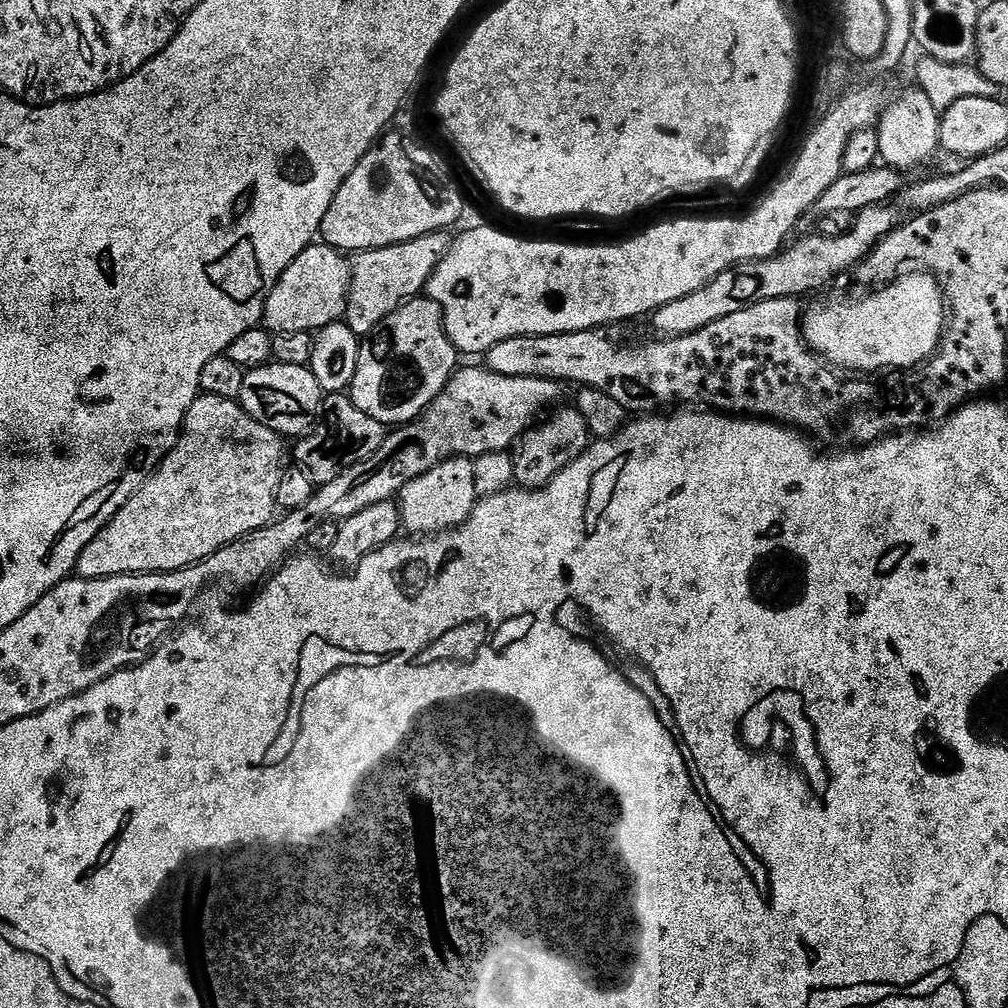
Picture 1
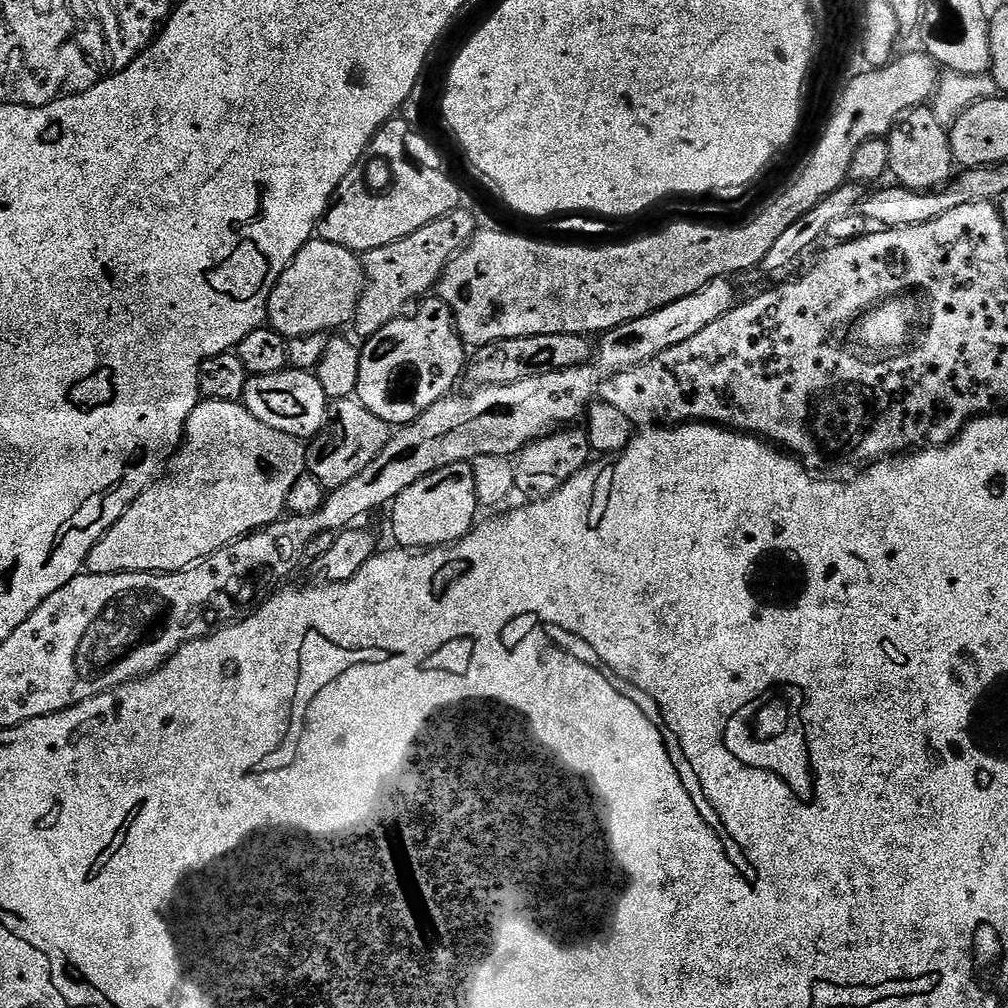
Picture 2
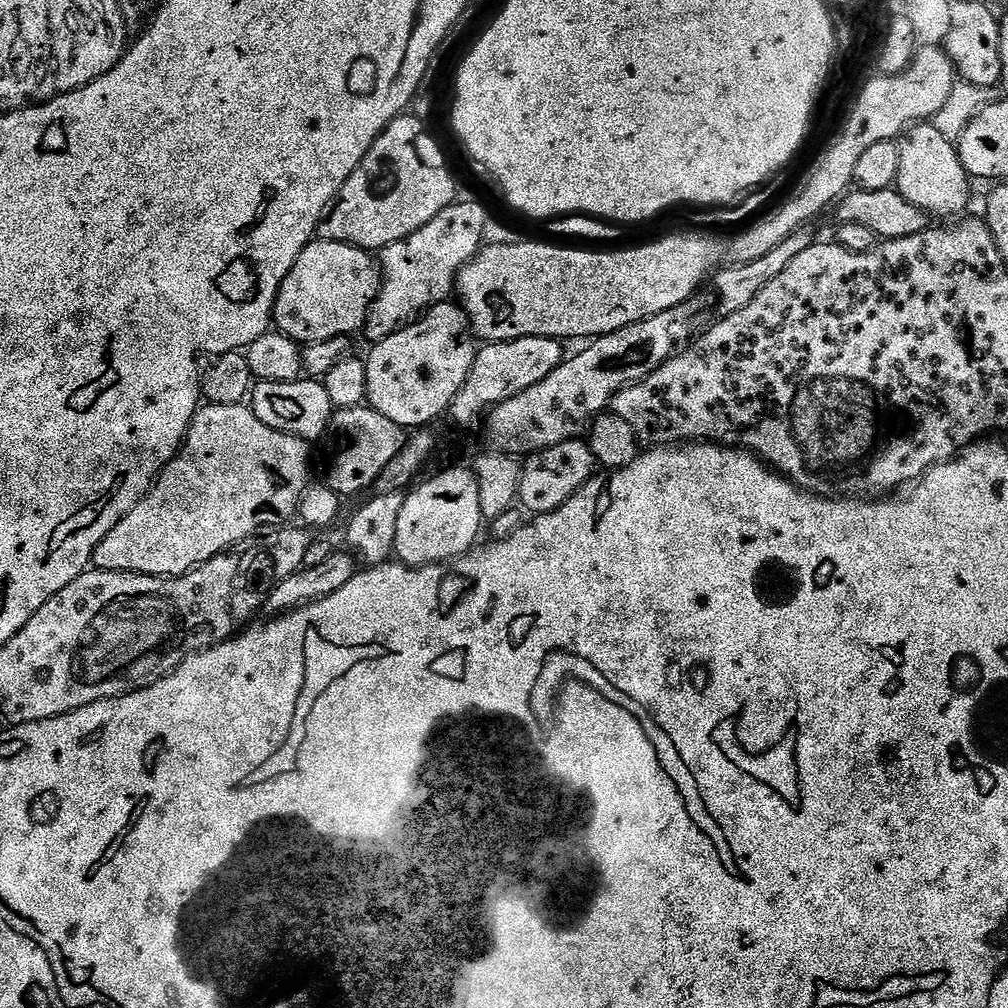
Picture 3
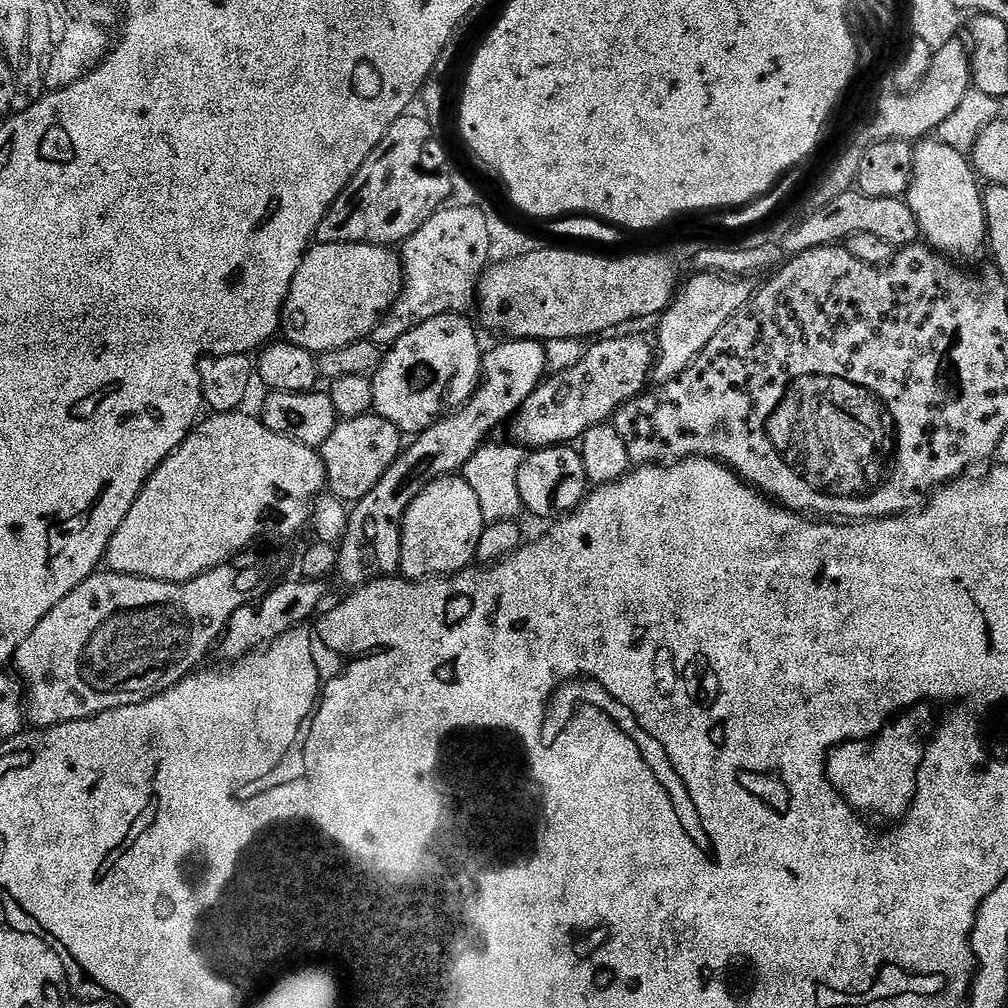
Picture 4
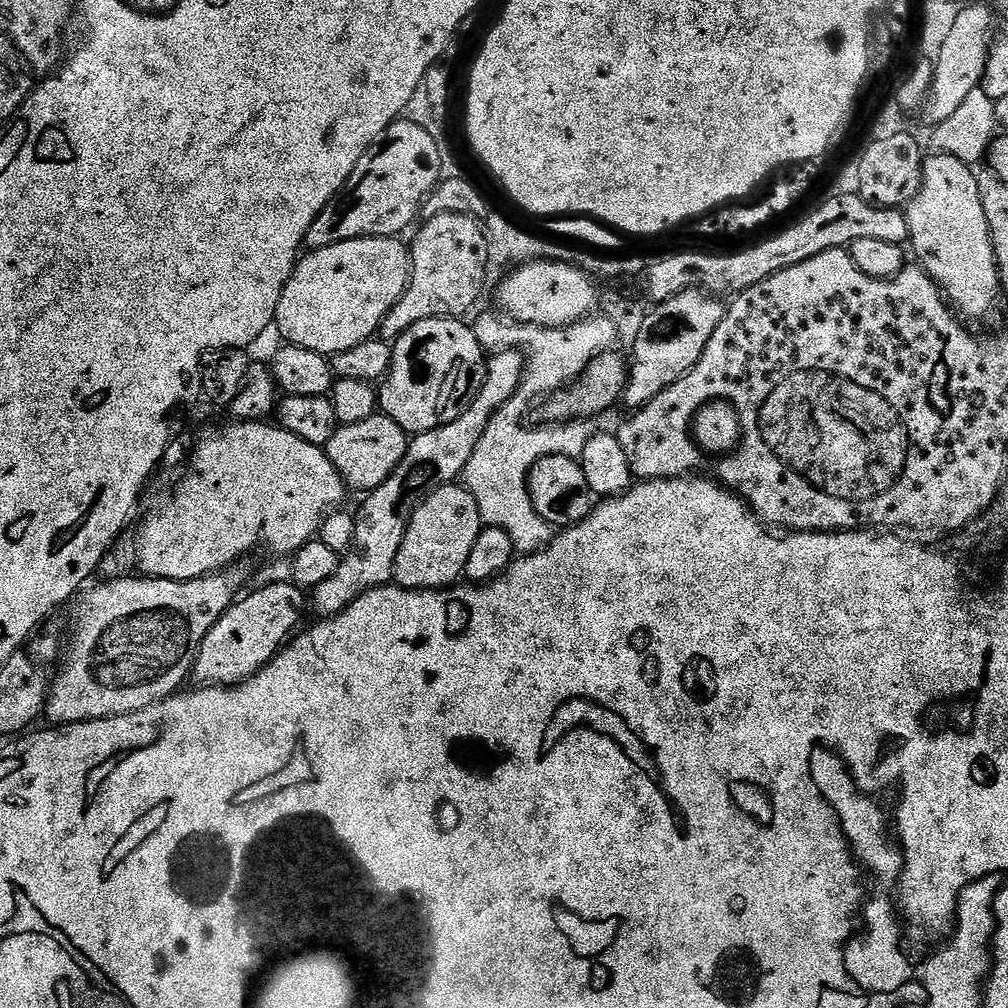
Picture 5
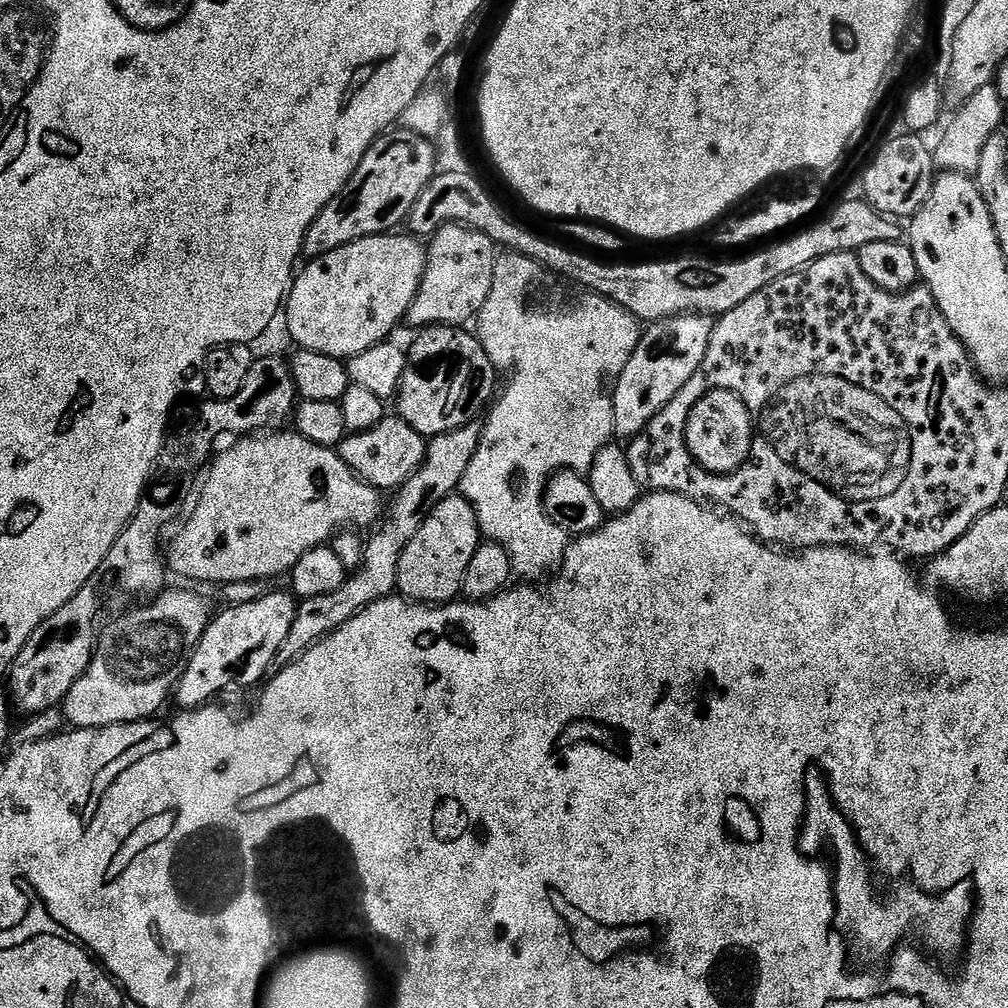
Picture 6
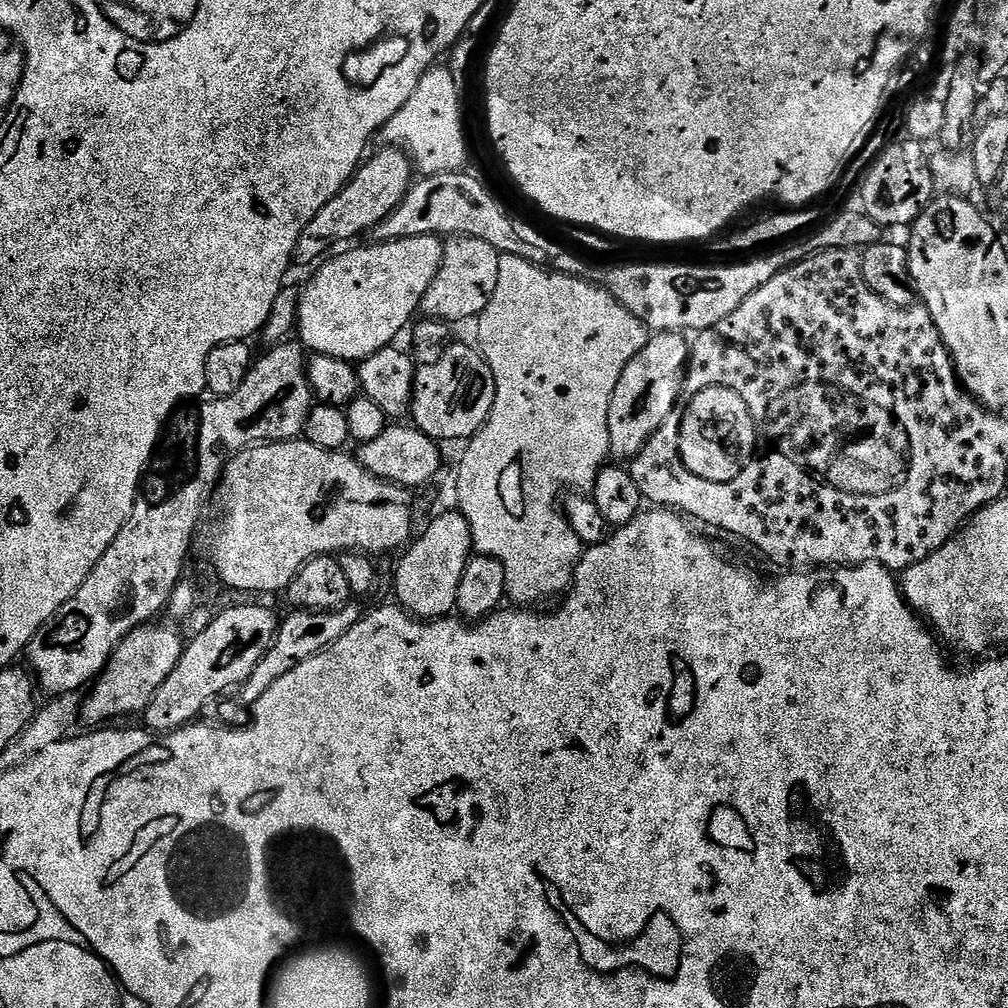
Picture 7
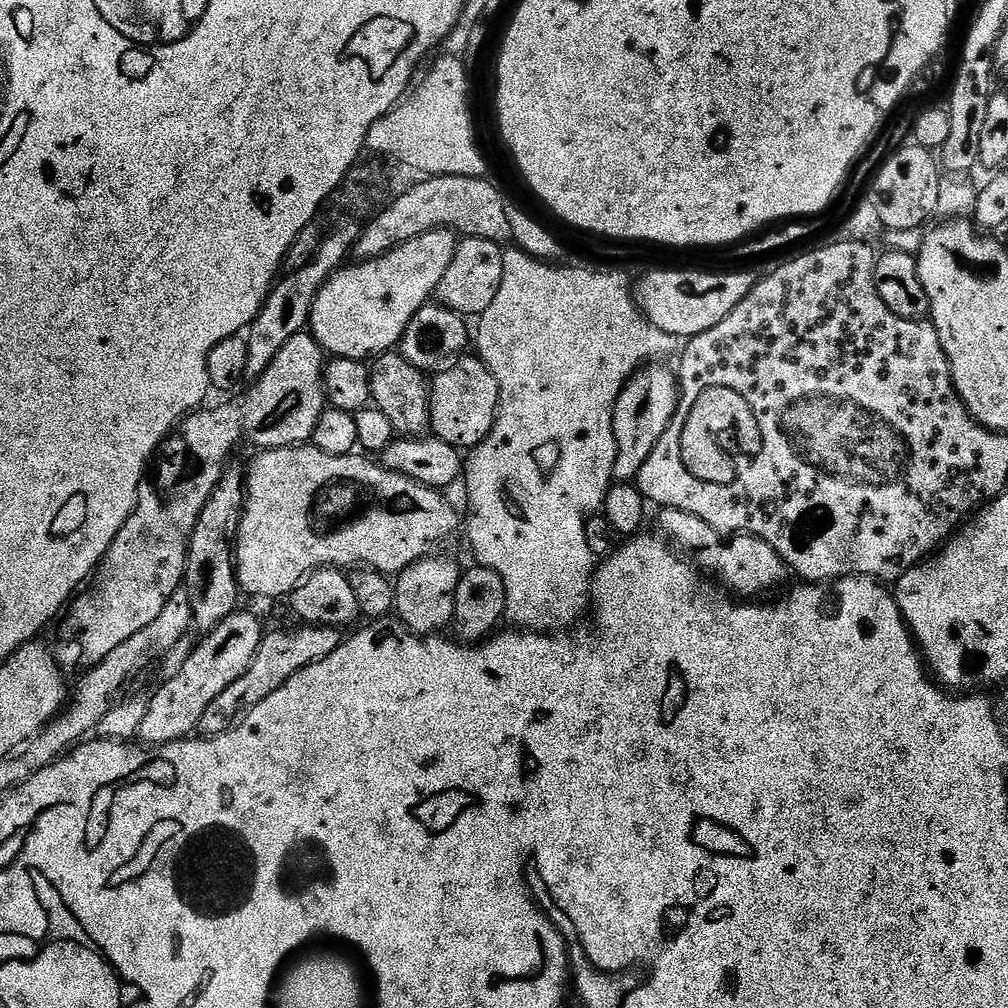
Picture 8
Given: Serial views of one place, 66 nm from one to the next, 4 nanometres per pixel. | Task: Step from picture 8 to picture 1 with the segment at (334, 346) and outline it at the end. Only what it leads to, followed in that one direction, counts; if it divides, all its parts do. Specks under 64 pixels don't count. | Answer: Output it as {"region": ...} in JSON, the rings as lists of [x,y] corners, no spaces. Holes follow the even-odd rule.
{"region":[[[323,242],[308,245],[290,266],[278,278],[274,290],[270,290],[268,301],[264,307],[263,327],[275,334],[285,332],[311,332],[338,324],[344,320],[344,312],[348,308],[348,291],[352,285],[352,265],[345,253],[331,248]]]}

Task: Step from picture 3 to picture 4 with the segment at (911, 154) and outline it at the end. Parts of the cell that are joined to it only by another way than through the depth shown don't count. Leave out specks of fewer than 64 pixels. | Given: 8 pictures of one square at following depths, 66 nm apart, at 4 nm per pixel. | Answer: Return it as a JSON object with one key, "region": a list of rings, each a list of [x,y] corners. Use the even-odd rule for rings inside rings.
{"region":[[[937,138],[921,139],[914,148],[914,170],[906,199],[920,226],[921,237],[933,251],[954,258],[976,256],[983,248],[985,251],[988,219],[984,216],[982,184],[965,153]]]}

